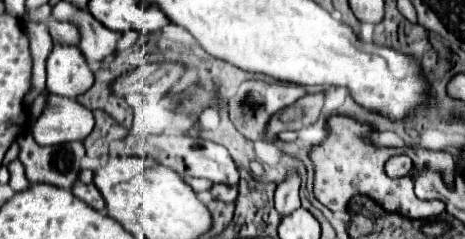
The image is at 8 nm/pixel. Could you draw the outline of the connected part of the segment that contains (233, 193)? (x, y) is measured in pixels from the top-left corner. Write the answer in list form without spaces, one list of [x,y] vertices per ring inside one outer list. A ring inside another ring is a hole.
[[[212,185],[210,189],[214,199],[220,199],[224,203],[232,203],[238,197],[238,187],[230,187],[230,185]]]

